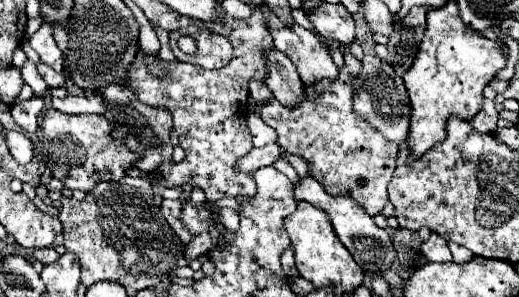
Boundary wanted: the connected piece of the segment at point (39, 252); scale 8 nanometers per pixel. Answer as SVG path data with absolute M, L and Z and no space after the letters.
M44 247L44 249L36 249L34 257L46 265L46 263L54 263L60 255L54 251L54 247Z

